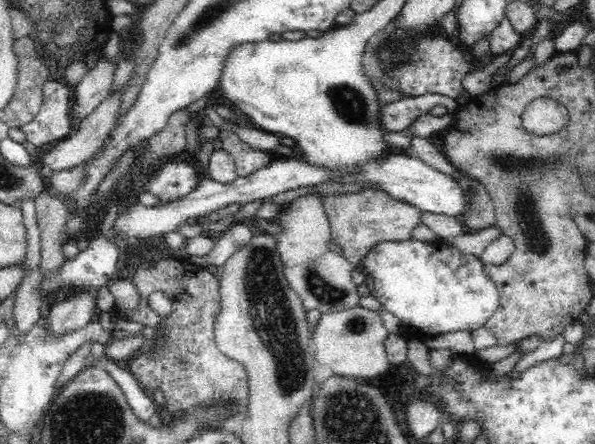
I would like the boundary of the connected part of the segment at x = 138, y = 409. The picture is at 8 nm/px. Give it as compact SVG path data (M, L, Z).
M96 342L92 346L91 355L94 363L103 371L106 371L112 380L120 387L132 414L137 421L148 423L157 413L157 407L153 399L143 391L139 382L129 373L128 369L120 369L105 354L103 344Z

